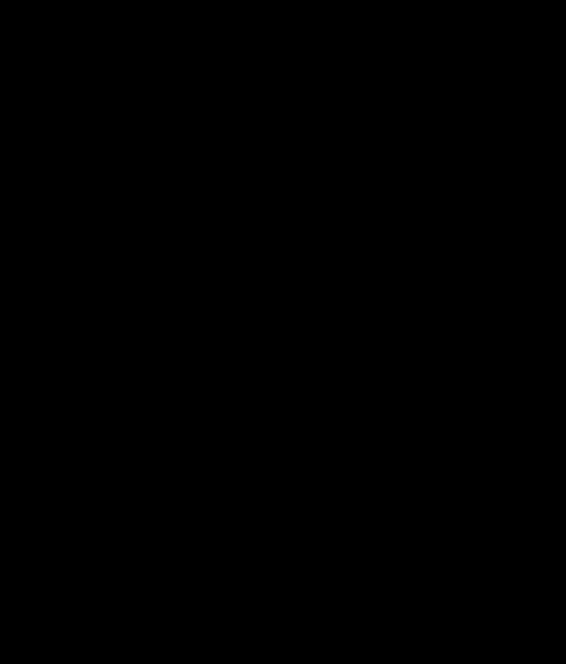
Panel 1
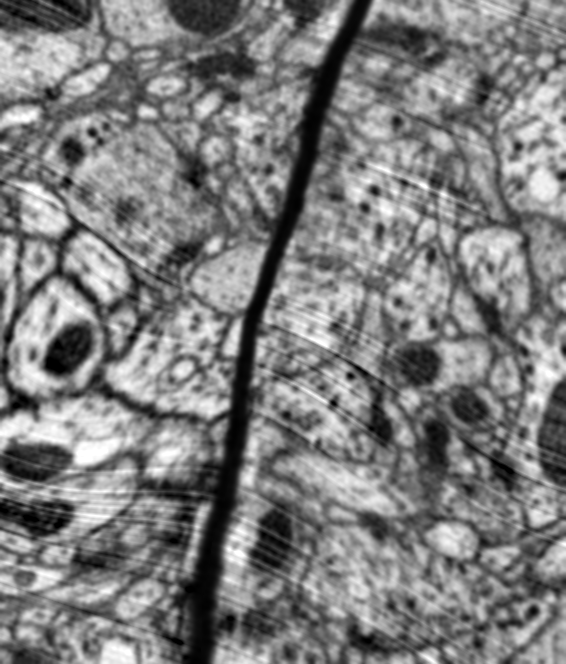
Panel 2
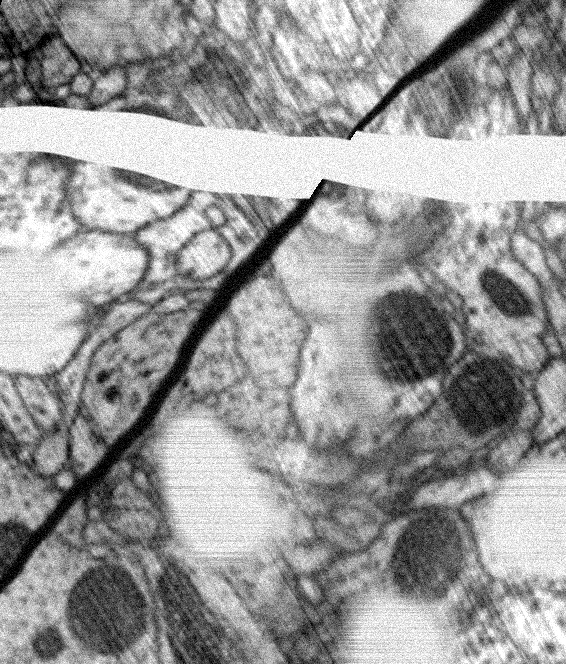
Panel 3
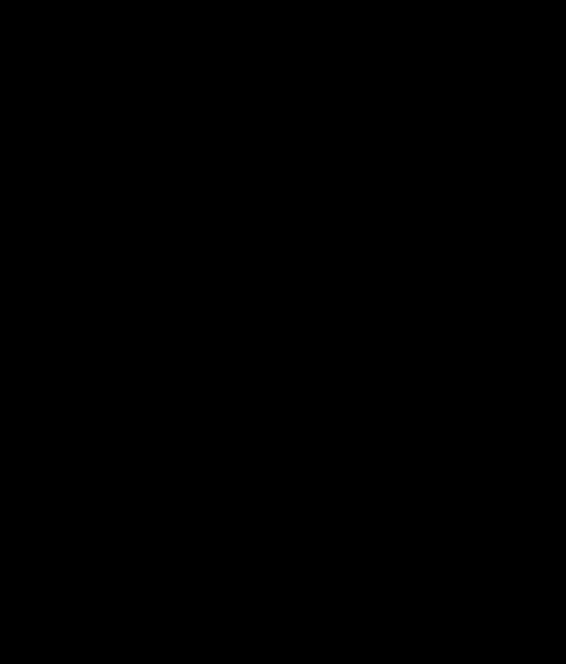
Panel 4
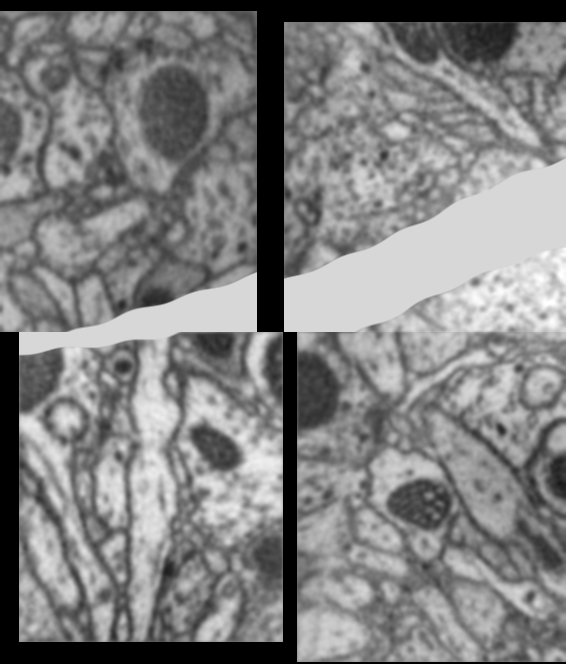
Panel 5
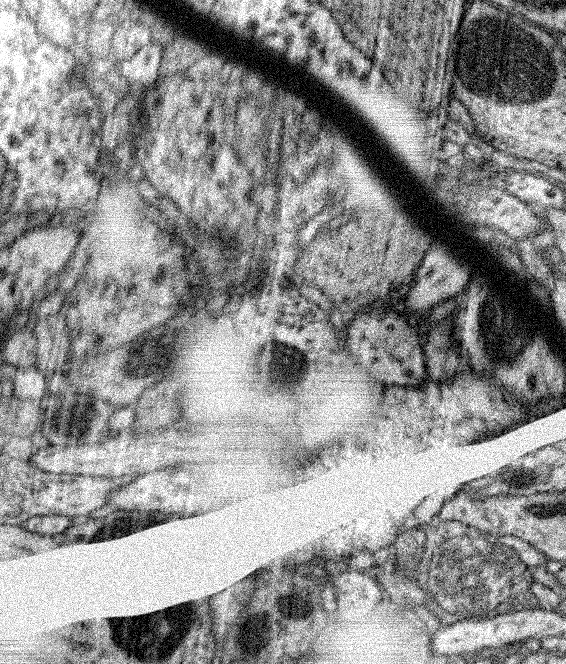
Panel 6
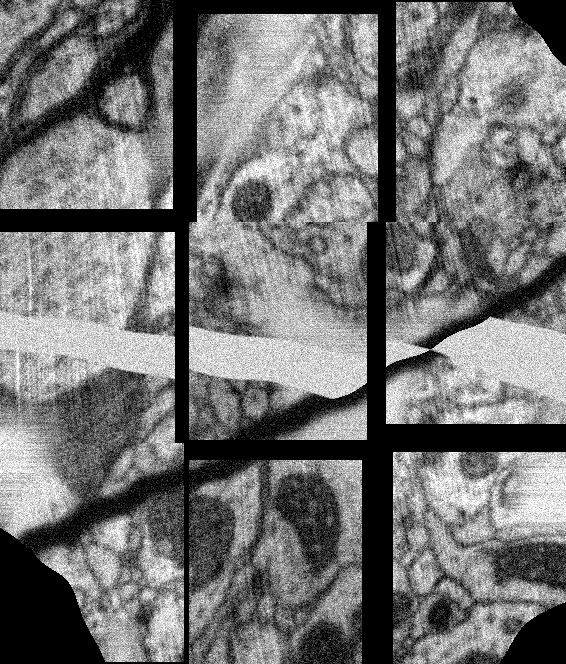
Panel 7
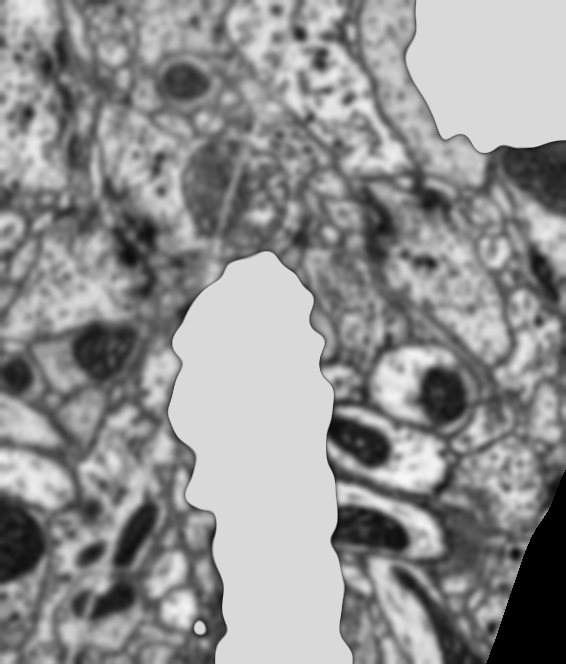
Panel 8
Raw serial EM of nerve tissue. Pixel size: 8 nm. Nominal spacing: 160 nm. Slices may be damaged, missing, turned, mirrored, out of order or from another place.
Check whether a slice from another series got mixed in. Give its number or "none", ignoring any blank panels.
7

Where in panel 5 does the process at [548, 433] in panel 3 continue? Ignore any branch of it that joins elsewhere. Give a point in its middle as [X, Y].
[151, 491]

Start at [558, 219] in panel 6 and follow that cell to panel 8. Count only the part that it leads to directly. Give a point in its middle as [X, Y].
[543, 425]

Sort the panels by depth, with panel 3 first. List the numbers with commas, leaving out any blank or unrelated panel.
3, 5, 2, 6, 8

